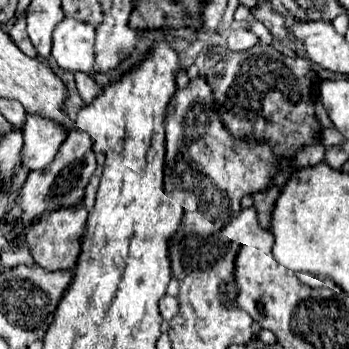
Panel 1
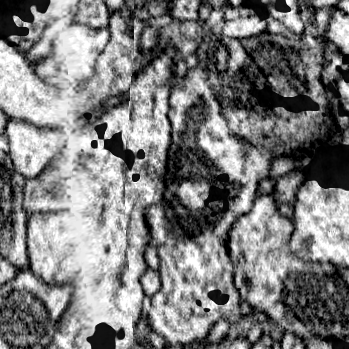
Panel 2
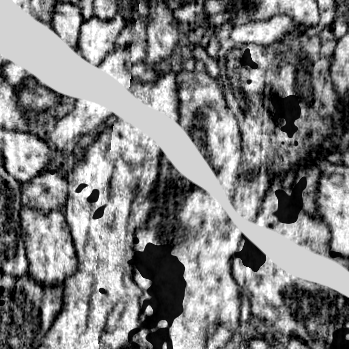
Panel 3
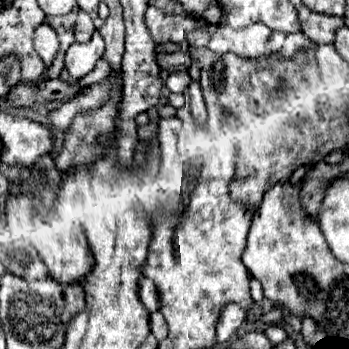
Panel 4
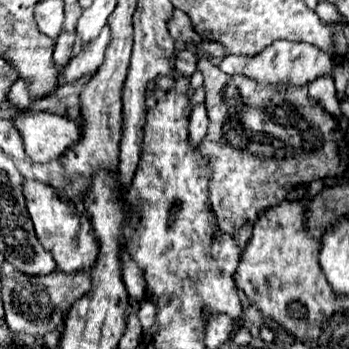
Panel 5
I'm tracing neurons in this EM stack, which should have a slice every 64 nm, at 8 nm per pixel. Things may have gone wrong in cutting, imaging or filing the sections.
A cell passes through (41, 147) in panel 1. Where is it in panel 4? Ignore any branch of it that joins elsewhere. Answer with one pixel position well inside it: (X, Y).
(25, 141)

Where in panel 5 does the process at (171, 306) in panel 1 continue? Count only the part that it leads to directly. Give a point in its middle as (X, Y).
(147, 314)

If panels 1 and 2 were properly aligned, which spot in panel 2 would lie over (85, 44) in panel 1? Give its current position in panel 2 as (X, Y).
(96, 56)

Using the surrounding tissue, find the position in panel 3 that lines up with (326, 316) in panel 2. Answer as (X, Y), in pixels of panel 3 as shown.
(331, 324)

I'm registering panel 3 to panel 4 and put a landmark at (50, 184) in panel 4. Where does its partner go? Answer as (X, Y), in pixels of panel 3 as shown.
(62, 190)

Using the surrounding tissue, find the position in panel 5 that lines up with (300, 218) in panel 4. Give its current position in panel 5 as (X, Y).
(295, 244)

